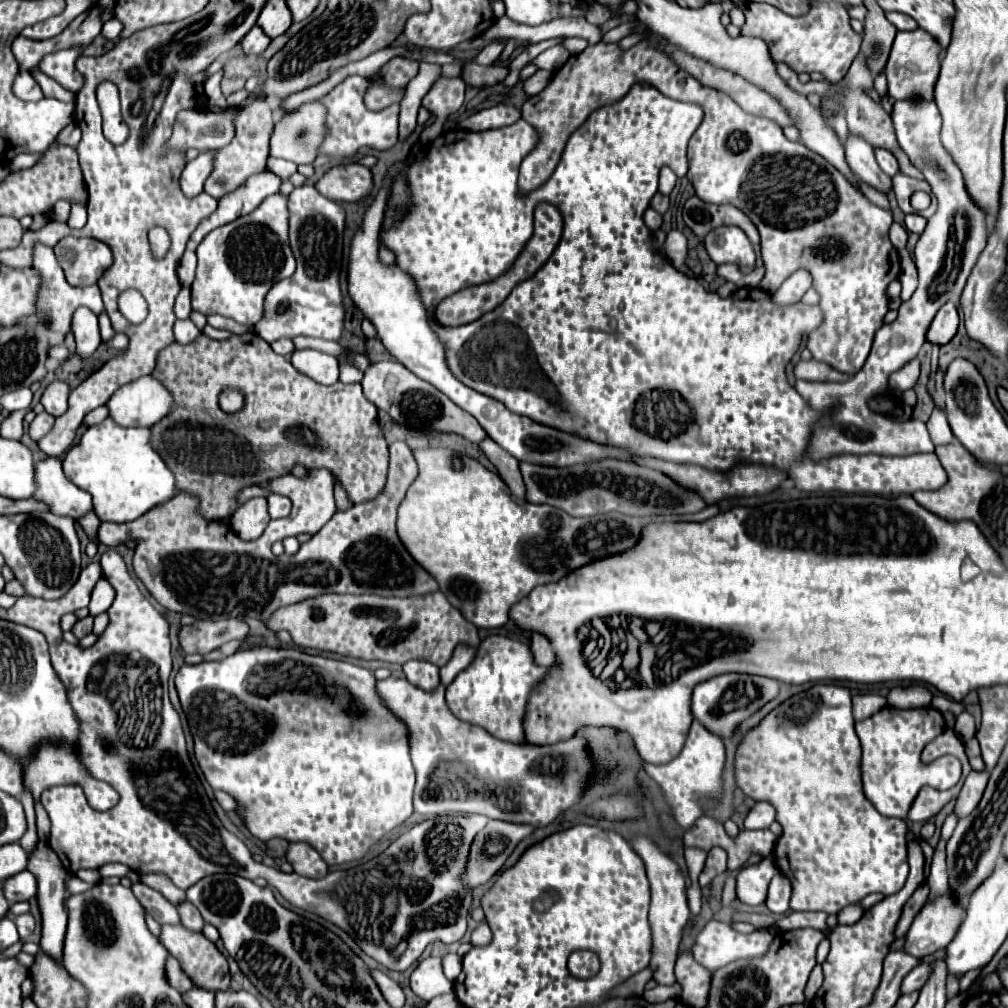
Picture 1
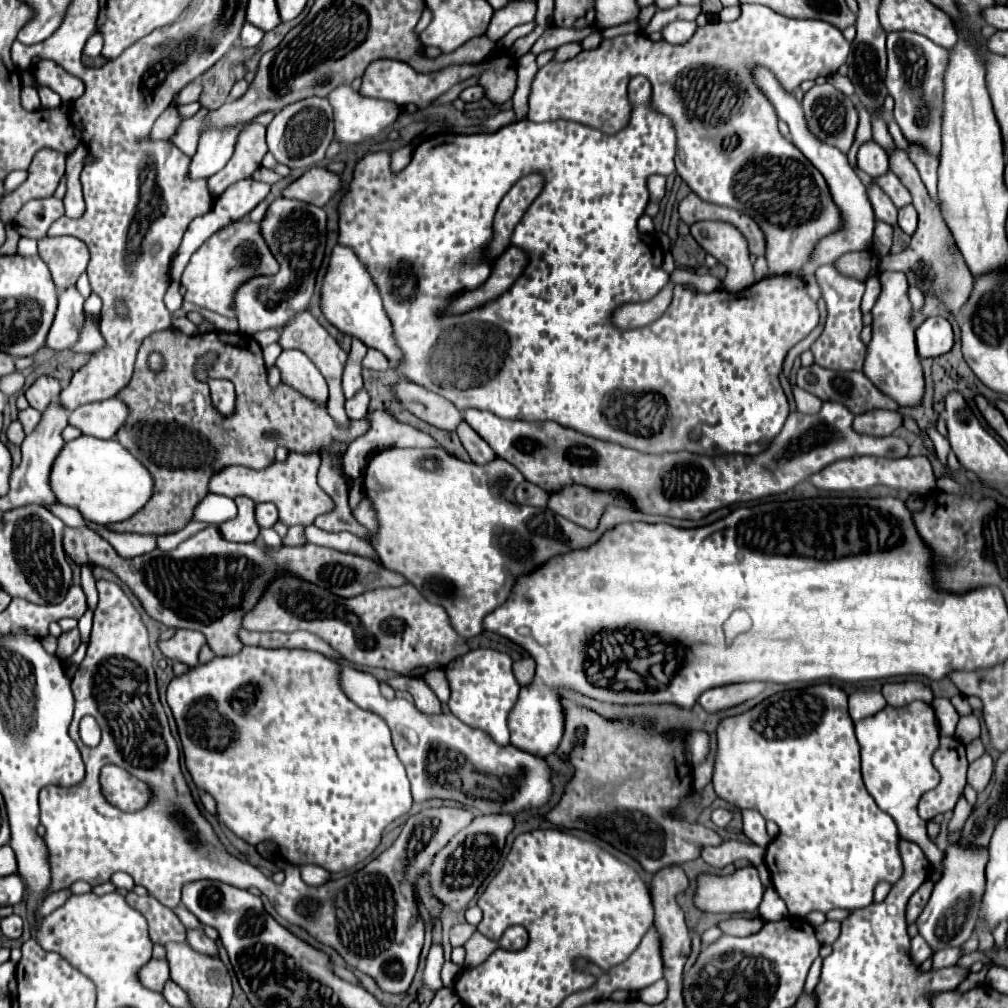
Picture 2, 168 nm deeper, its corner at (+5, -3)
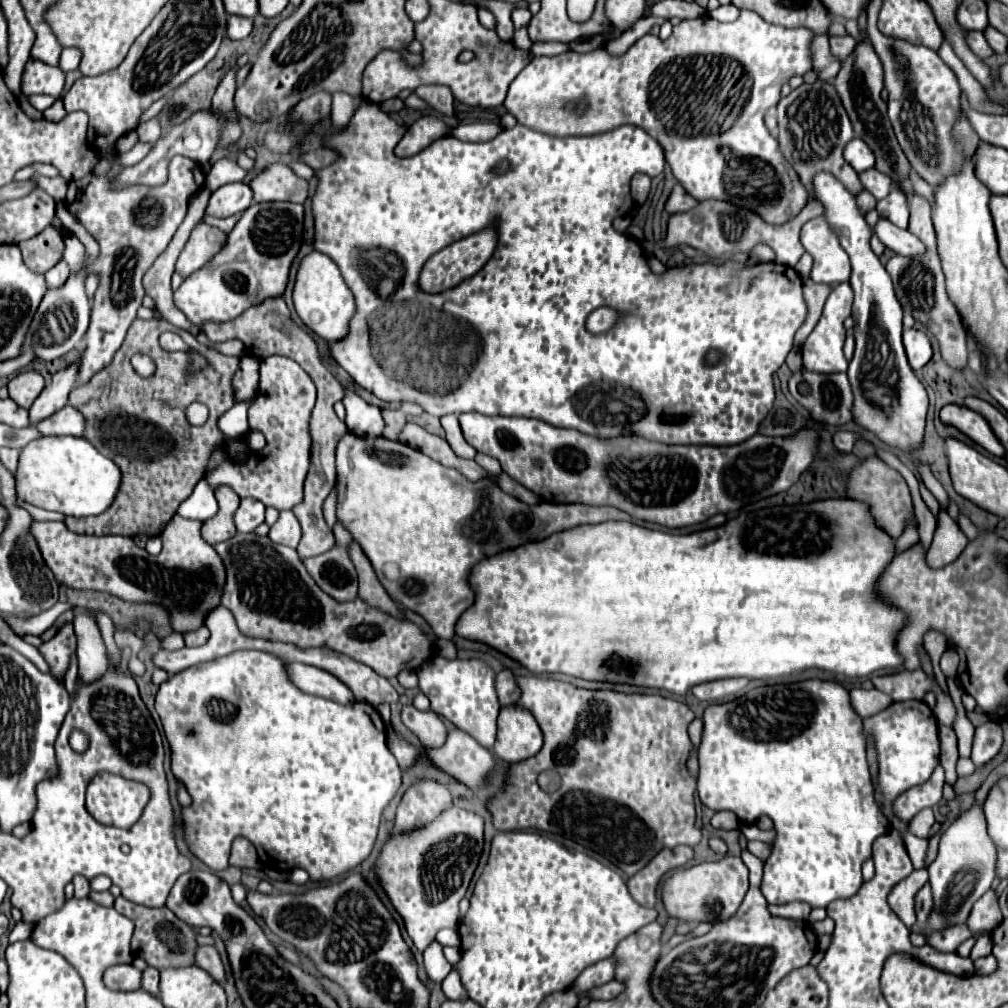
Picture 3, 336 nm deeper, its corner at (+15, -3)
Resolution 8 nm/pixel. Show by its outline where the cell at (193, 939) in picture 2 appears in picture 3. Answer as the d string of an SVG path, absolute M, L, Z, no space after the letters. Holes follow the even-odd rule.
M197 946L197 956L195 956L195 964L203 970L207 970L217 982L223 982L225 978L225 968L223 962L217 954L217 950L213 946Z

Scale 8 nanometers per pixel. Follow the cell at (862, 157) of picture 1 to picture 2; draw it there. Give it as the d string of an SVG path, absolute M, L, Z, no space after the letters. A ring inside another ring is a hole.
M875 184L871 188L867 188L867 194L869 194L869 200L873 204L877 220L881 220L881 222L885 222L889 226L897 226L897 208L889 200L889 196Z

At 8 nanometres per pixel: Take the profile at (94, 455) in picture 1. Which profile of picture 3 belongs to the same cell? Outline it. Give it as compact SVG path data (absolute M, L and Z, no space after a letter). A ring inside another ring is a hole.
M49 436L33 440L33 444L27 444L21 450L15 480L17 496L23 502L81 518L99 516L113 504L121 486L121 470L85 438Z

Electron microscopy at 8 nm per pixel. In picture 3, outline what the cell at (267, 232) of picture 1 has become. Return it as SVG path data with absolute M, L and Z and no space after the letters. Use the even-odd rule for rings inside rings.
M199 222L195 230L191 232L183 252L179 254L179 260L175 264L175 272L179 272L185 278L189 278L197 268L203 268L221 248L225 246L227 234L215 226L209 226L205 222Z

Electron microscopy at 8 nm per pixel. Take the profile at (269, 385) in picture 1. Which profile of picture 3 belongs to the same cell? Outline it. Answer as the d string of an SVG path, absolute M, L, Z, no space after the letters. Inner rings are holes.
M137 318L113 362L97 372L85 386L77 386L69 394L69 404L85 416L85 438L121 468L123 482L107 512L95 518L67 518L67 528L89 536L161 534L165 524L175 516L179 504L191 496L195 484L205 476L209 458L217 450L225 452L231 460L249 454L251 448L243 436L229 438L217 426L217 420L235 404L233 376L237 368L237 356L225 356L215 348L199 344L187 330L177 328L167 320ZM165 330L177 332L187 346L207 356L209 368L195 374L181 372L183 352L165 352L159 346L159 334ZM135 352L149 354L155 360L157 370L151 378L141 378L133 370L129 360ZM175 400L181 408L169 408L169 402ZM191 402L207 404L209 418L203 426L191 426L187 422L185 406Z

